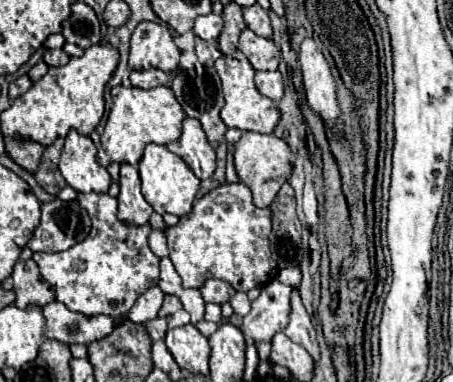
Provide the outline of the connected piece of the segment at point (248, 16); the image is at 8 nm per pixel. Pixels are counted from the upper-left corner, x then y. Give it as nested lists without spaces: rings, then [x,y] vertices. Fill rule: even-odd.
[[[256,2],[254,6],[248,6],[242,10],[244,12],[244,20],[246,20],[246,26],[258,34],[258,36],[264,36],[264,38],[272,38],[272,26],[270,26],[270,18],[268,18],[268,12],[262,10],[262,6]]]

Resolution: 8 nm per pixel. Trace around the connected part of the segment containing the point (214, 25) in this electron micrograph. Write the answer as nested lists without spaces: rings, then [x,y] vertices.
[[[206,14],[206,16],[198,16],[196,24],[194,24],[194,34],[200,36],[206,42],[216,42],[218,36],[222,32],[222,16],[218,14]]]

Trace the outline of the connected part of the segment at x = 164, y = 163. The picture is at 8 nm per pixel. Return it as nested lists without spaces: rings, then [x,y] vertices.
[[[158,144],[146,146],[144,156],[140,160],[140,180],[142,180],[142,196],[154,208],[154,212],[158,214],[168,212],[178,218],[188,216],[192,212],[192,202],[196,198],[200,180],[186,166],[186,162],[180,156],[172,154],[166,146],[158,146]]]

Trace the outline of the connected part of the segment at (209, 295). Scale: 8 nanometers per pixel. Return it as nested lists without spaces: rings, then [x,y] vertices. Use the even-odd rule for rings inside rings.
[[[206,280],[206,284],[200,288],[200,294],[206,302],[214,302],[214,304],[224,304],[230,300],[230,284],[226,284],[224,280]]]

